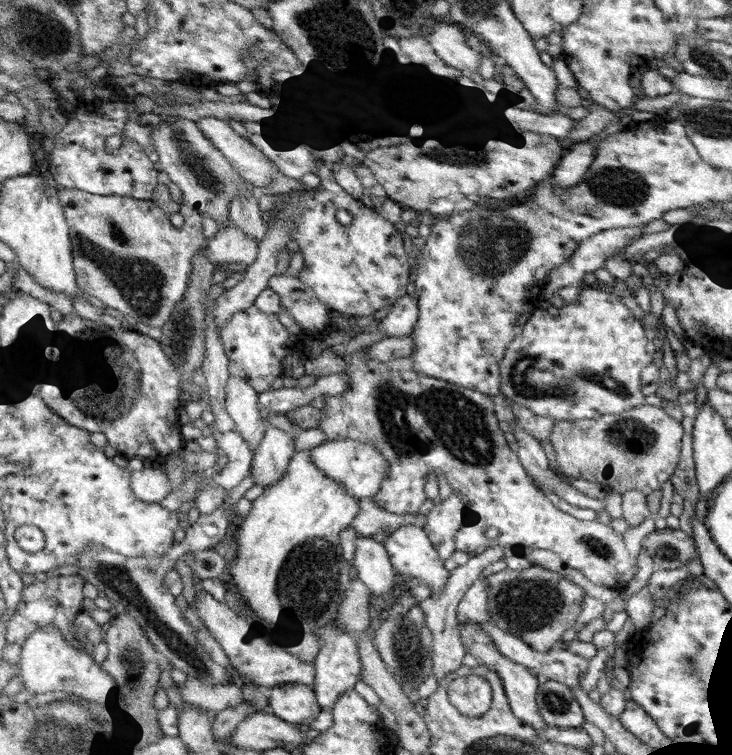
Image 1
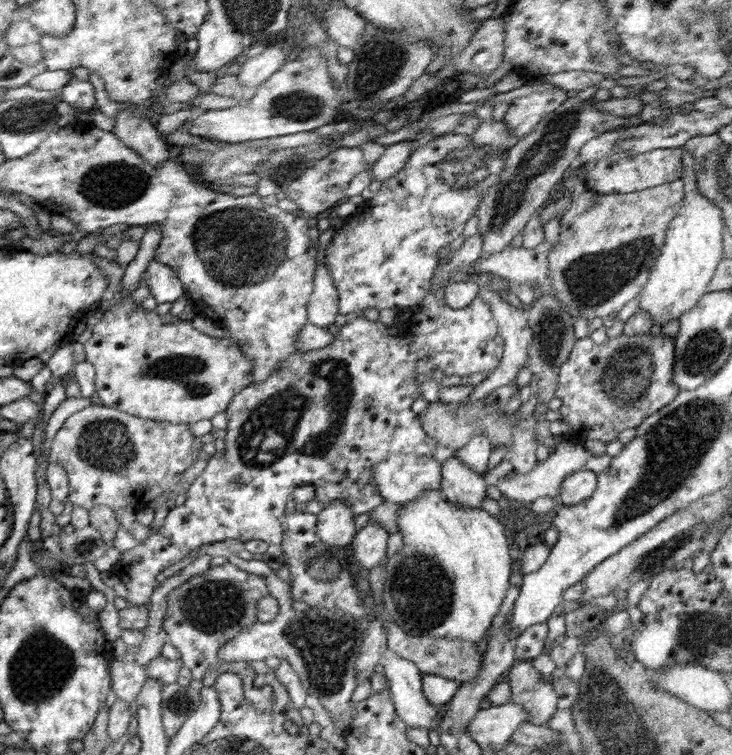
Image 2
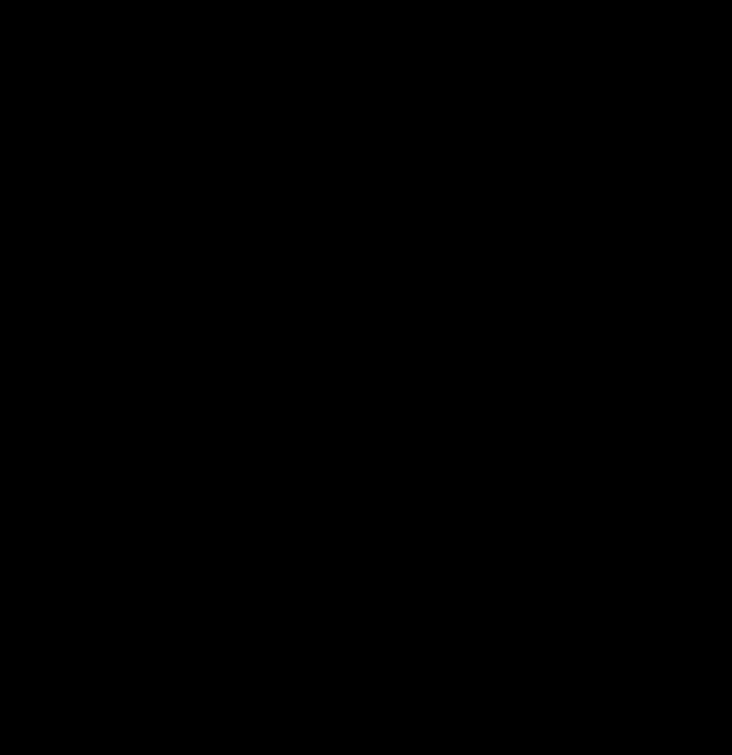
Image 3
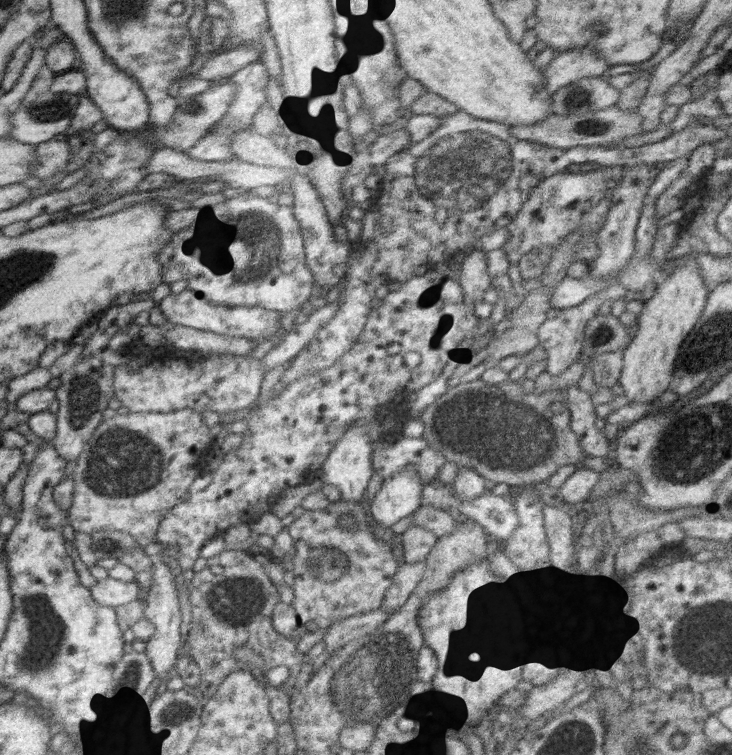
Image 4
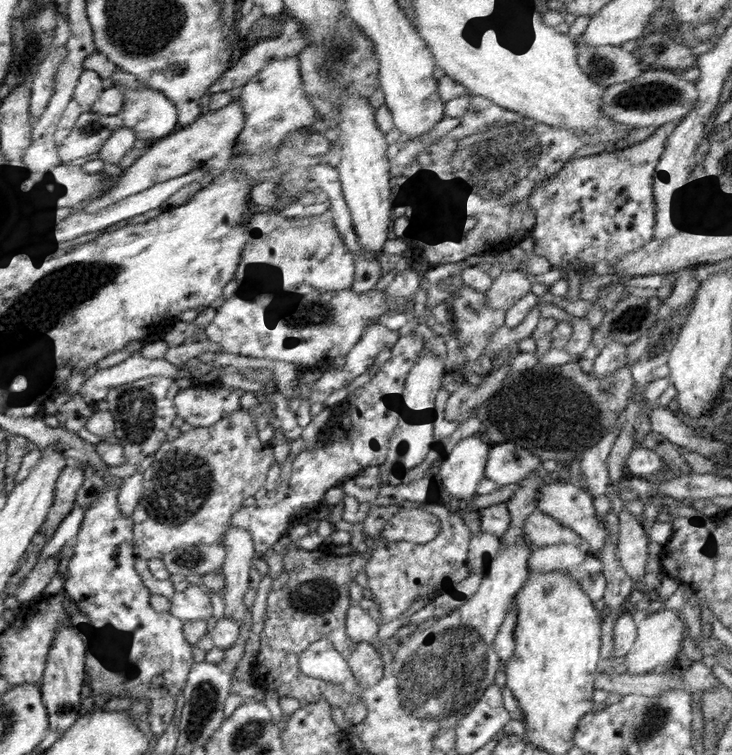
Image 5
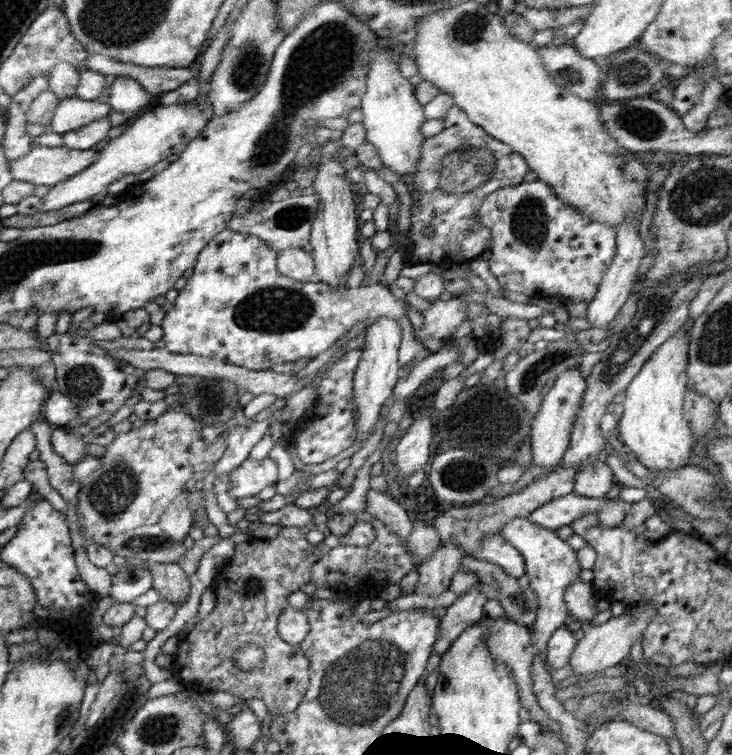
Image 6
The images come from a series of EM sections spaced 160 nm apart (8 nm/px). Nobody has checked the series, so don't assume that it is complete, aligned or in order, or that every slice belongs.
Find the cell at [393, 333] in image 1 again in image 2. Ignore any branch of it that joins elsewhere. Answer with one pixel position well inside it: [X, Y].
[323, 308]

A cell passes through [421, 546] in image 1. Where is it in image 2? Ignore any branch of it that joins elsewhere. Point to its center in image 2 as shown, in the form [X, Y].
[336, 523]

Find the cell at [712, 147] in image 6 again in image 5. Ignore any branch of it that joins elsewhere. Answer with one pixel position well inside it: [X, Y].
[655, 98]

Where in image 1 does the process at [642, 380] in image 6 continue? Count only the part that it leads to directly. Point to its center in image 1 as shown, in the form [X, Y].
[29, 220]

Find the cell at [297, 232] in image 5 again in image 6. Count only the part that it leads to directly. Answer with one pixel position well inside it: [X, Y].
[297, 263]

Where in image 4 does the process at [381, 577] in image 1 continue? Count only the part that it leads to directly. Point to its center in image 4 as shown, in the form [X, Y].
[401, 496]

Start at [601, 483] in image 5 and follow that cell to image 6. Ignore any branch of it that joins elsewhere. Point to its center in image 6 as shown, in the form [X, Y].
[551, 430]

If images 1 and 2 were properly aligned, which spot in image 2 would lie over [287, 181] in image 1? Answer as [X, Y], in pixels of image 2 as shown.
[444, 181]

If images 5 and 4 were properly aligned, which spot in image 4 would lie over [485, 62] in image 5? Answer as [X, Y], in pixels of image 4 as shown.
[460, 74]

